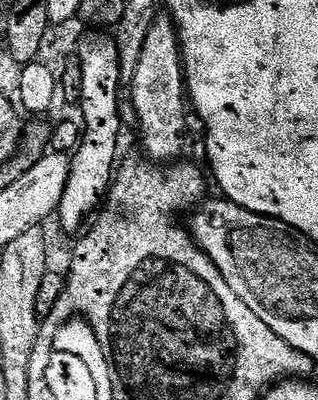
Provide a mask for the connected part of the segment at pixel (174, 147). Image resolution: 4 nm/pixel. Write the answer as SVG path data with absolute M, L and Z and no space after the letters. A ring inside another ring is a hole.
M156 17L153 28L149 28L149 36L145 36L145 45L141 48L141 61L137 64L137 72L133 72L129 90L131 106L135 109L136 120L139 121L139 142L144 150L142 153L155 164L174 163L187 138L189 98L185 93L179 31L175 29L170 17Z

